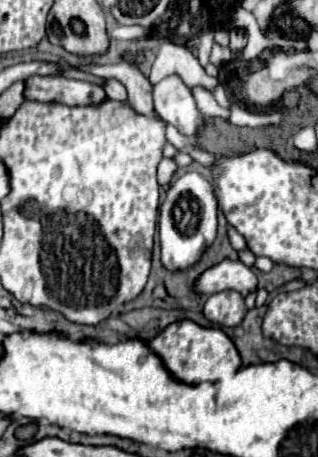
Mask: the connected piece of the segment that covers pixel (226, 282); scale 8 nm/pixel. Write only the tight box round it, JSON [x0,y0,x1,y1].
[196,259,258,297]

